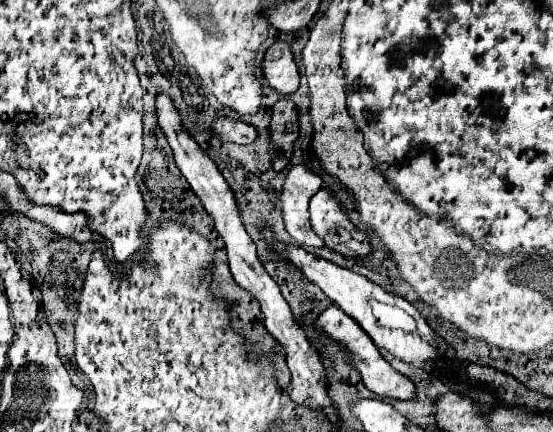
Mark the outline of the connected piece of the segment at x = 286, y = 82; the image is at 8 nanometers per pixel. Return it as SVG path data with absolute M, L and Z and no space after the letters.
M276 41L264 55L264 79L272 89L290 95L300 85L294 53L286 41Z

